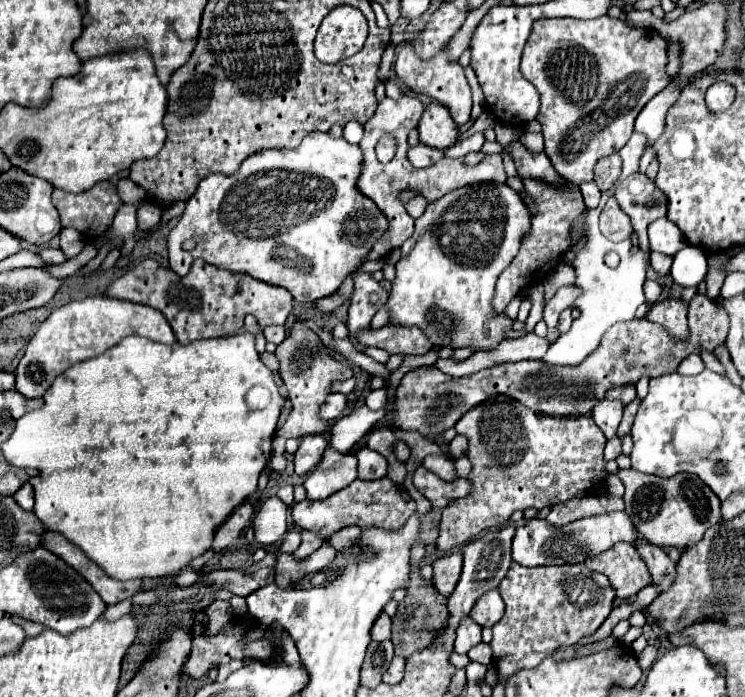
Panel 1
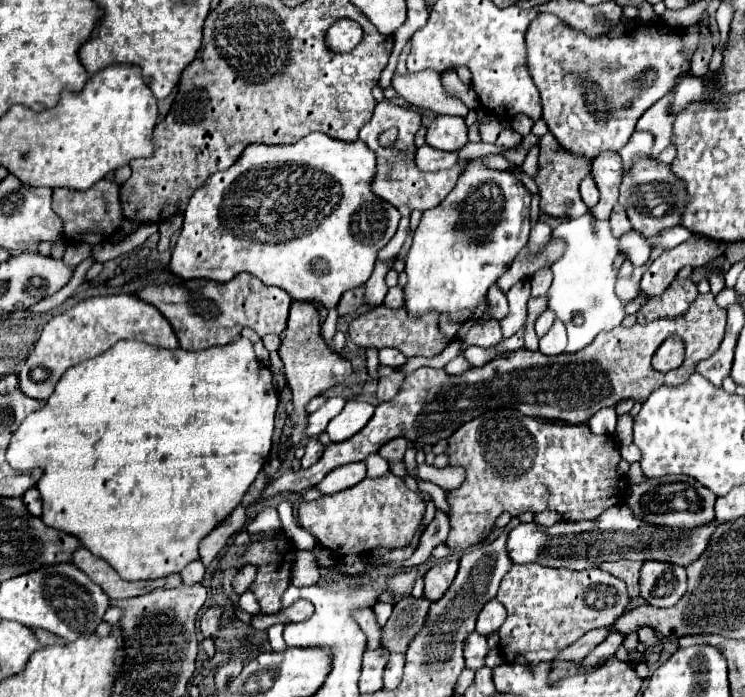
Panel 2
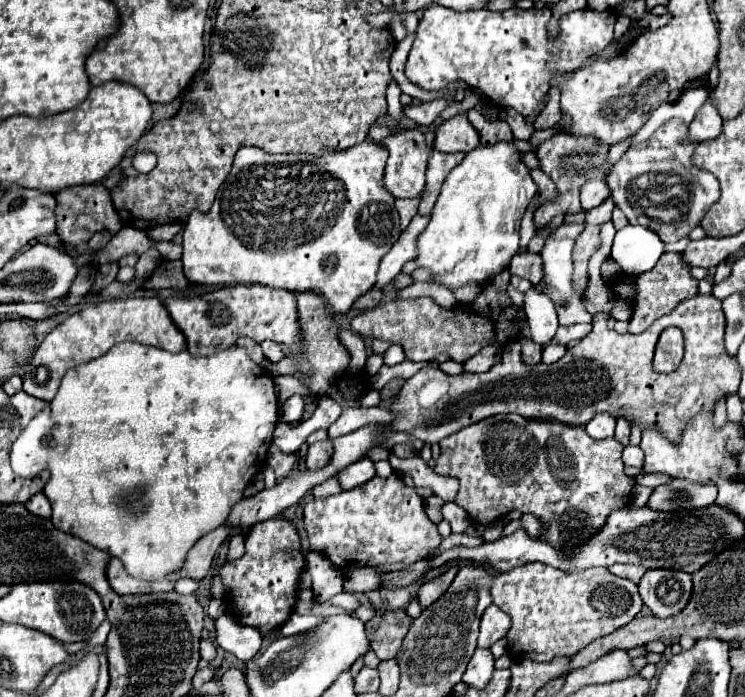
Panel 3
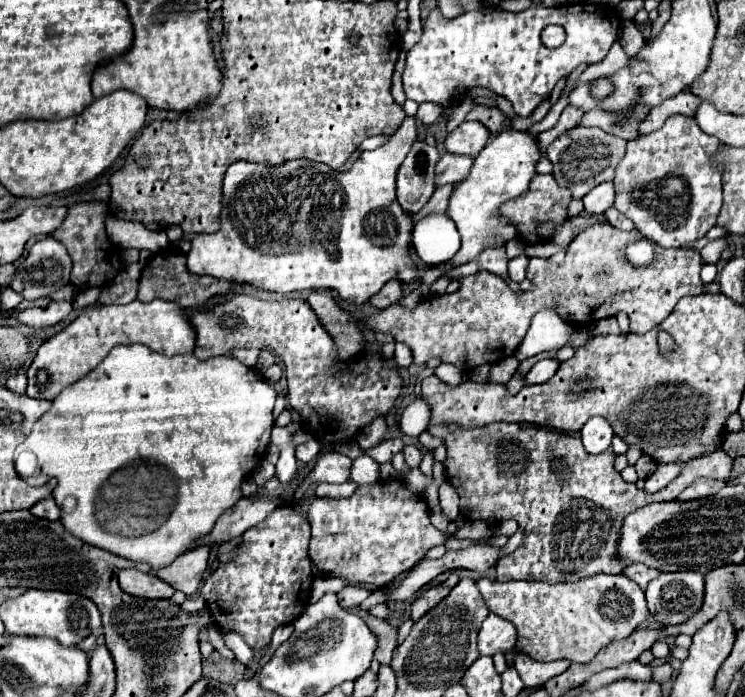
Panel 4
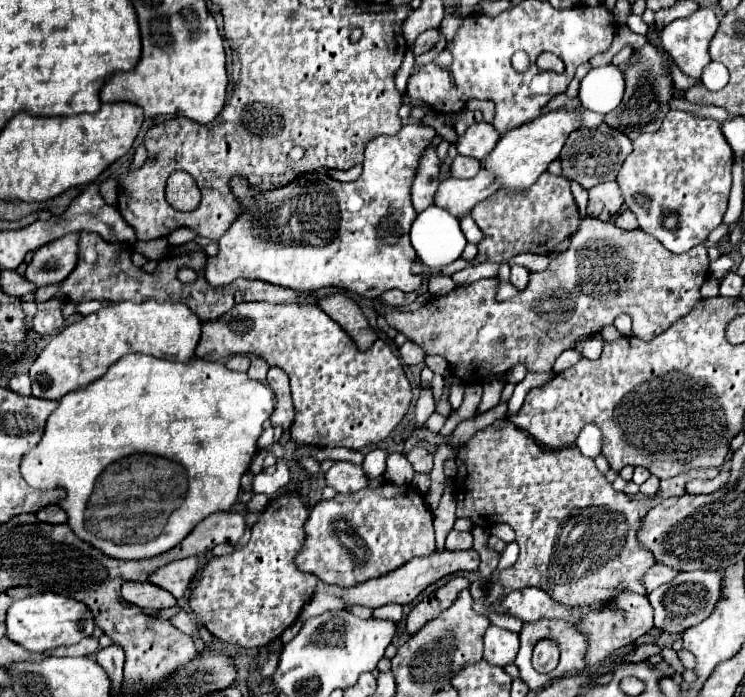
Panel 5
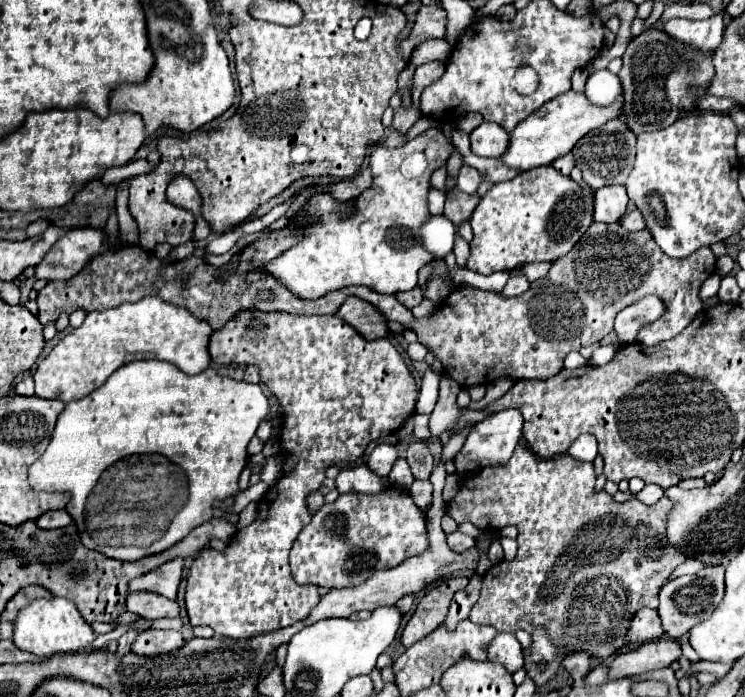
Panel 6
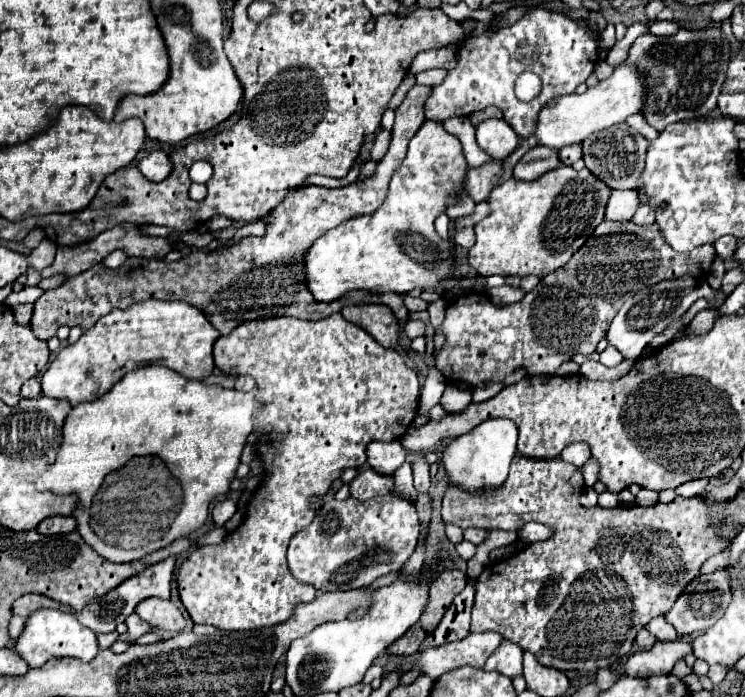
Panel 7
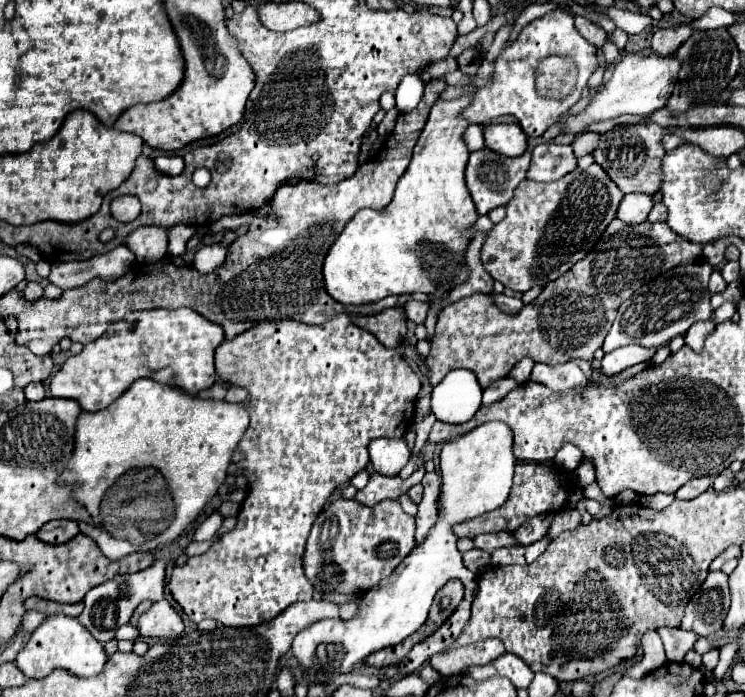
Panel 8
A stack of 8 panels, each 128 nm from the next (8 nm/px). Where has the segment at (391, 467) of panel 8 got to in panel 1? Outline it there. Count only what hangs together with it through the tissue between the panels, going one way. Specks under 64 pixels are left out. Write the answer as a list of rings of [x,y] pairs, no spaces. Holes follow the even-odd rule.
[[[328,443],[322,462],[304,480],[310,500],[324,500],[358,478],[358,460],[354,454],[340,454]]]

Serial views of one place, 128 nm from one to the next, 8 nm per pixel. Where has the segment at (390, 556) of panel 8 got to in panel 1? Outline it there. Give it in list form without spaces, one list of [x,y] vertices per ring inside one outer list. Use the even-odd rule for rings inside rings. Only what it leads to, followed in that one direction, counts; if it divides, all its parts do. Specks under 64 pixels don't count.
[[[380,478],[372,482],[354,480],[346,488],[338,490],[336,494],[328,496],[326,500],[302,500],[292,506],[292,518],[294,524],[302,530],[310,530],[318,534],[320,538],[328,540],[332,534],[346,526],[358,526],[362,530],[366,528],[384,528],[384,530],[398,530],[406,520],[416,512],[416,502],[410,498],[406,490],[402,490],[398,484],[394,484],[390,478]]]

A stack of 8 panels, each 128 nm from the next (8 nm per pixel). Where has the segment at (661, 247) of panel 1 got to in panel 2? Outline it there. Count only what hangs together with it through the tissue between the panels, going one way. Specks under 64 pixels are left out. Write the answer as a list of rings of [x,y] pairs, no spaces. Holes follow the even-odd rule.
[[[676,226],[676,228],[670,228],[670,230],[666,230],[664,234],[656,236],[656,244],[654,244],[654,246],[672,248],[672,246],[682,244],[682,242],[688,240],[690,236],[692,236],[692,232],[690,232],[686,226]]]

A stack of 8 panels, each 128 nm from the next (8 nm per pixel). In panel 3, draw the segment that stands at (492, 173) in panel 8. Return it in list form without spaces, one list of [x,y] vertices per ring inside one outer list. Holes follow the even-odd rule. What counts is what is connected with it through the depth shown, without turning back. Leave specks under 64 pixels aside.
[[[432,150],[430,162],[428,162],[428,172],[426,172],[426,182],[428,184],[426,184],[426,192],[424,192],[424,198],[422,198],[420,208],[418,208],[420,214],[430,214],[432,212],[442,182],[446,180],[446,176],[450,174],[450,170],[456,168],[462,160],[464,160],[462,152],[444,154],[444,152]]]

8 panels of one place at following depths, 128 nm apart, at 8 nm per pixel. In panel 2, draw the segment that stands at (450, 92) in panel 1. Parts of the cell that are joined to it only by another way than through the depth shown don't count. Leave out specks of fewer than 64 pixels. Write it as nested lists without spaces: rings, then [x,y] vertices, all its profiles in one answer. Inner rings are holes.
[[[432,70],[394,76],[392,88],[414,108],[428,108],[436,114],[450,114],[462,118],[468,114],[468,108],[458,98],[444,92],[440,74]]]

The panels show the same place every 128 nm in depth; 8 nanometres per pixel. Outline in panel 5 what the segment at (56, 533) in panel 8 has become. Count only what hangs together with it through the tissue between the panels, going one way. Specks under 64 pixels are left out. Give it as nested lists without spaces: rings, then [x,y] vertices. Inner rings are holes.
[[[56,504],[42,508],[42,510],[36,514],[36,518],[42,520],[42,522],[48,522],[48,524],[62,524],[62,522],[68,520],[66,512],[64,512],[60,506],[56,506]]]

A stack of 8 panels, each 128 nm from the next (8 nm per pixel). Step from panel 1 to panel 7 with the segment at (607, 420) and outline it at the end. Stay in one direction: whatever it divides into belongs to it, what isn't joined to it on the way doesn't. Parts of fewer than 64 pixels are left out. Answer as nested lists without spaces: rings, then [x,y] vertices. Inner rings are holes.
[[[576,442],[576,444],[566,446],[566,448],[562,450],[560,458],[566,460],[568,464],[574,464],[574,466],[580,468],[580,466],[584,466],[584,462],[590,458],[590,448],[588,448],[588,444],[584,444],[584,442]]]

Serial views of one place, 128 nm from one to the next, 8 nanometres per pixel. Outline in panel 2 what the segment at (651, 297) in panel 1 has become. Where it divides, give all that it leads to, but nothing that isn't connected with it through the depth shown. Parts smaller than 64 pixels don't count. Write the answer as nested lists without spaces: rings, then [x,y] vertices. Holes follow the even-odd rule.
[[[690,236],[686,242],[678,244],[654,260],[642,276],[642,292],[648,296],[662,294],[670,282],[676,278],[678,270],[684,266],[708,266],[718,256],[726,254],[728,244],[716,242],[702,236]]]

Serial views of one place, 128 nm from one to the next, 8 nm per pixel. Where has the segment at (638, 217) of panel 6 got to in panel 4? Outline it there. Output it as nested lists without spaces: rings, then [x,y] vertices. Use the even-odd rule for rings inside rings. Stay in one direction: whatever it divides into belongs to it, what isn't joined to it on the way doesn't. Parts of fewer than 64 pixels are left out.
[[[610,208],[610,210],[606,212],[606,220],[608,220],[614,228],[620,228],[620,230],[632,230],[632,228],[634,228],[632,220],[626,218],[622,212],[618,212],[616,208]]]

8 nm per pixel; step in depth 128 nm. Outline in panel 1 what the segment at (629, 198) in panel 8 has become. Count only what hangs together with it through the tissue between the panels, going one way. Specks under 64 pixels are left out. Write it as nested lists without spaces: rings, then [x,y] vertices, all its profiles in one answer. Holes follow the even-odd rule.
[[[584,182],[584,184],[580,184],[580,192],[582,192],[582,196],[584,196],[586,208],[596,208],[596,206],[598,206],[602,192],[598,190],[596,182]]]

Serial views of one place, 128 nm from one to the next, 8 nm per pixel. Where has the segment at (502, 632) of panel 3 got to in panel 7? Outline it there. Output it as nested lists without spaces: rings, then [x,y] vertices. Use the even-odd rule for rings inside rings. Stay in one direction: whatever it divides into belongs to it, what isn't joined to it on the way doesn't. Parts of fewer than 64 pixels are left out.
[[[504,640],[494,650],[494,654],[486,660],[482,670],[486,670],[486,672],[494,670],[494,672],[500,672],[508,678],[522,676],[522,650],[516,644],[512,644],[510,640]]]

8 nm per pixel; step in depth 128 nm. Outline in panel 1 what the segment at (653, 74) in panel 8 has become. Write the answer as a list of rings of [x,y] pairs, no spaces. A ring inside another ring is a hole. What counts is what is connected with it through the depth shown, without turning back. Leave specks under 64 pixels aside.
[[[470,184],[446,194],[442,200],[428,204],[416,220],[416,230],[402,246],[402,258],[396,264],[396,280],[388,296],[390,320],[402,326],[418,326],[434,346],[492,350],[504,340],[504,332],[512,330],[512,320],[492,312],[494,286],[500,272],[518,254],[522,236],[530,232],[530,210],[520,194],[508,184]]]

